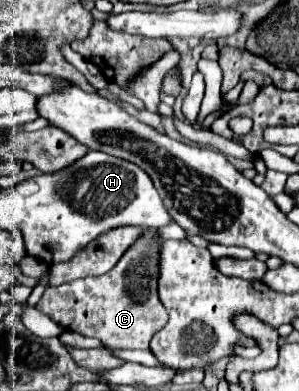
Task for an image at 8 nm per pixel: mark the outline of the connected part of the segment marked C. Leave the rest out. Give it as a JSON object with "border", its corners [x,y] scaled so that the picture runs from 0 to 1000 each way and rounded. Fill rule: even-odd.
{"border":[[[485,586],[365,698],[151,739],[124,790],[164,806],[211,841],[251,847],[278,862],[338,867],[358,887],[498,893],[505,862],[559,826],[559,801],[525,749],[538,621],[545,616],[518,586]],[[438,714],[452,714],[445,739]]]}

